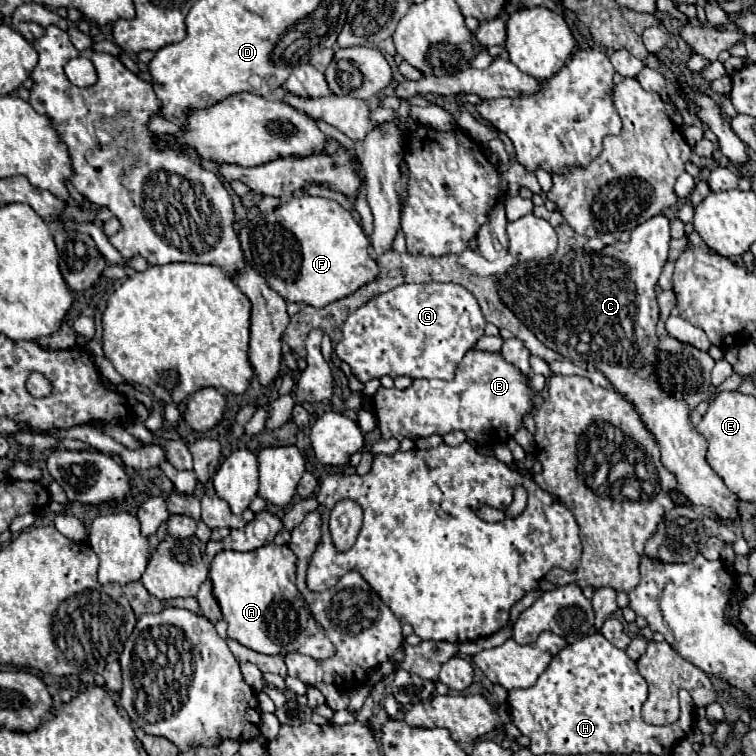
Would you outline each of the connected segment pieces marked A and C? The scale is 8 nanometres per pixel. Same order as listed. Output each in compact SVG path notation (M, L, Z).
M274 542L252 552L222 550L214 556L210 578L214 596L228 622L228 636L260 654L286 656L288 652L300 652L314 660L332 658L336 646L312 618L304 596L296 588L296 562L296 554L286 544L278 546Z
M654 216L644 224L632 230L632 238L628 242L616 242L604 246L600 252L590 250L570 250L564 254L562 262L552 260L546 264L518 264L508 268L502 276L496 278L498 282L498 296L502 304L506 304L514 316L530 330L534 336L548 346L550 350L562 354L564 358L576 360L576 352L582 356L582 362L596 366L608 382L622 394L638 412L642 424L650 430L656 444L660 446L660 460L664 468L668 468L676 480L678 490L696 506L708 508L710 516L728 520L736 524L740 520L740 500L738 496L728 490L724 480L712 470L706 462L706 438L694 428L690 418L690 408L684 400L676 398L674 394L666 392L658 378L658 304L656 304L656 282L662 274L664 262L668 258L668 242L670 242L670 220L666 216Z

